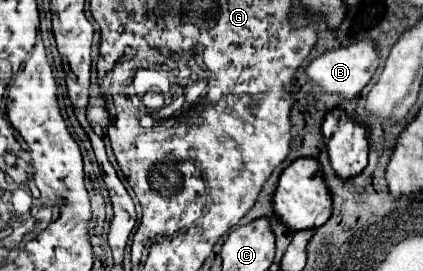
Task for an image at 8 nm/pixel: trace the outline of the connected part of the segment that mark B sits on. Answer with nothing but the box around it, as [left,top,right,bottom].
[307,41,379,101]

